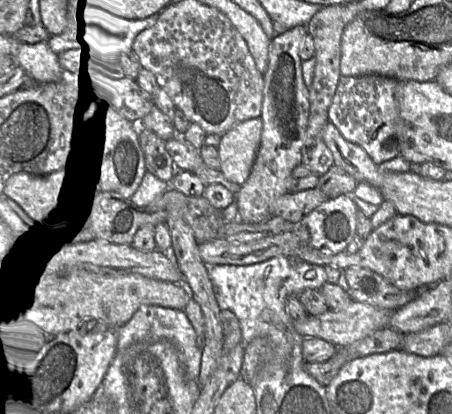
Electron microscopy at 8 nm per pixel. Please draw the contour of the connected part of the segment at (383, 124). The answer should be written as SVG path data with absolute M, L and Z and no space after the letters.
M376 74L341 75L328 109L328 119L341 135L362 147L377 165L400 156L403 122L396 99L397 84L394 78Z

